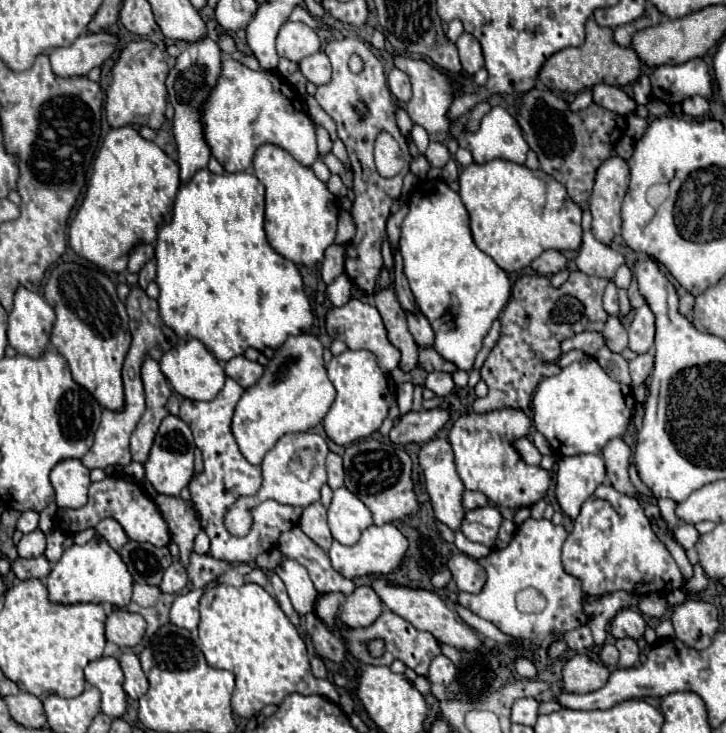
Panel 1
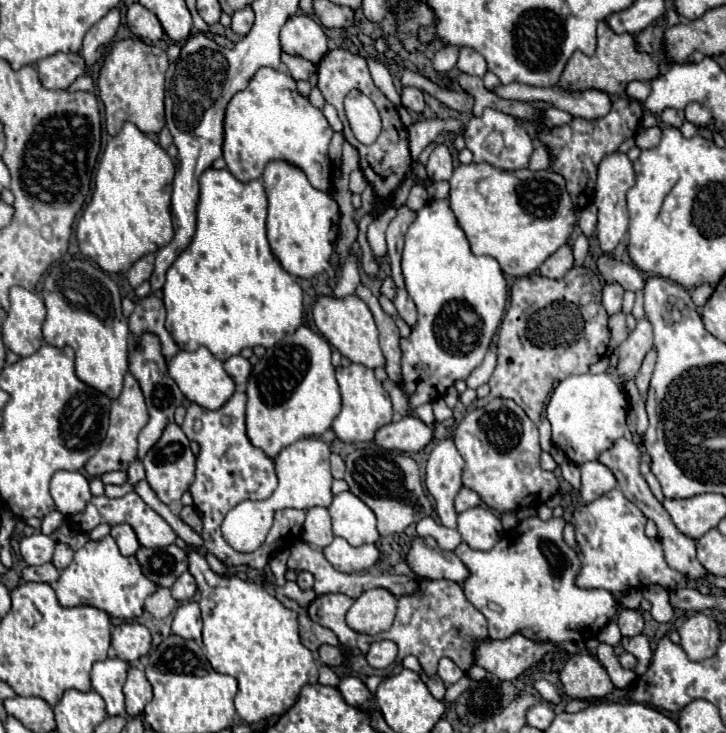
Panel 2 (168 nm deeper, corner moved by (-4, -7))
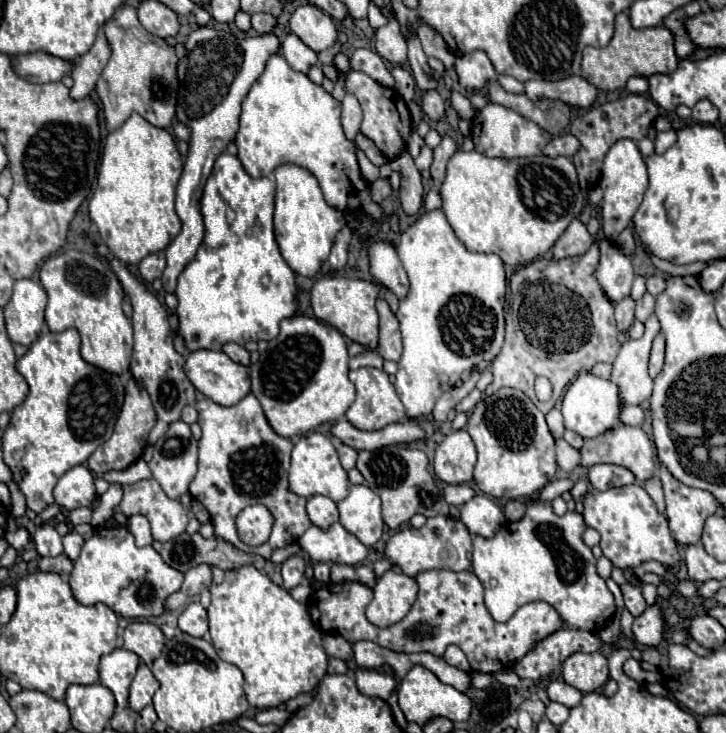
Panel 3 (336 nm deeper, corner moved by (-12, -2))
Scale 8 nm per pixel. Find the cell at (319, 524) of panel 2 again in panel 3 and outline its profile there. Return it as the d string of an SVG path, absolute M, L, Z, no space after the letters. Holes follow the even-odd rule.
M314 495L312 499L308 499L308 505L306 505L306 511L308 511L308 517L310 521L320 527L320 529L328 529L332 523L338 521L338 509L336 509L336 503L328 497L322 497L322 495Z

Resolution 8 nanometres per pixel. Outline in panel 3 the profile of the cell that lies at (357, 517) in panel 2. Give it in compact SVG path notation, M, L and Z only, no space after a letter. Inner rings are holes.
M352 485L348 497L338 503L340 523L364 545L374 545L384 531L380 497L368 485Z

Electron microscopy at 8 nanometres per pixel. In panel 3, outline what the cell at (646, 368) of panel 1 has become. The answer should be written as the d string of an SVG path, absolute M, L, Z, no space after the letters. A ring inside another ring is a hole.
M660 333L652 343L652 355L650 355L650 377L656 377L662 371L664 365L664 335Z

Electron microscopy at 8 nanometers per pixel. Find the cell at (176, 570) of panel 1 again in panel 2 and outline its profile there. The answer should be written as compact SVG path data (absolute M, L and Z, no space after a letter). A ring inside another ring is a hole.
M184 572L184 574L174 582L174 586L172 586L170 590L172 590L172 596L174 596L178 602L186 602L186 600L190 600L190 598L194 596L194 592L196 592L196 580L194 580L194 576L192 576L190 572Z

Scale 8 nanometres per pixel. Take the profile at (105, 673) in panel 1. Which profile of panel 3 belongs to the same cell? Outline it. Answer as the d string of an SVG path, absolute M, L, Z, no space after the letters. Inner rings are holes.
M114 649L100 659L100 683L108 687L118 707L128 707L128 687L136 675L138 655L126 649Z

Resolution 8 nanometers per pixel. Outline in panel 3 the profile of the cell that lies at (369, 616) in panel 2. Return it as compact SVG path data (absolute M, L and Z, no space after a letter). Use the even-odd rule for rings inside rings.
M388 571L374 587L374 599L366 607L366 617L376 627L398 623L416 601L418 587L412 577Z

